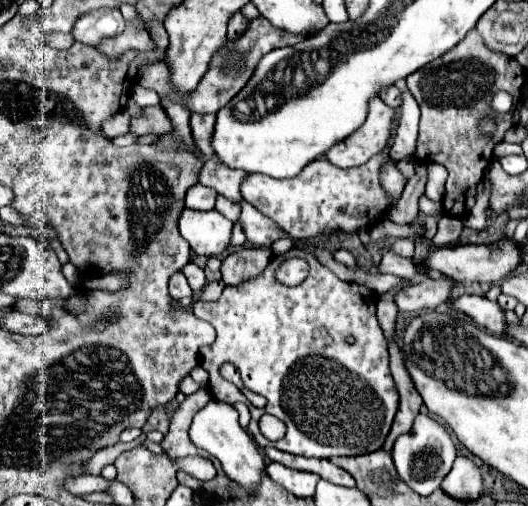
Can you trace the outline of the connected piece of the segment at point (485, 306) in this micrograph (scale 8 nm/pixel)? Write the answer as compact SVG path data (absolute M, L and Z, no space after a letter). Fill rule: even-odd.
M459 296L451 304L453 312L461 312L469 316L477 326L485 328L491 334L503 334L505 314L497 302L487 300L485 296Z

